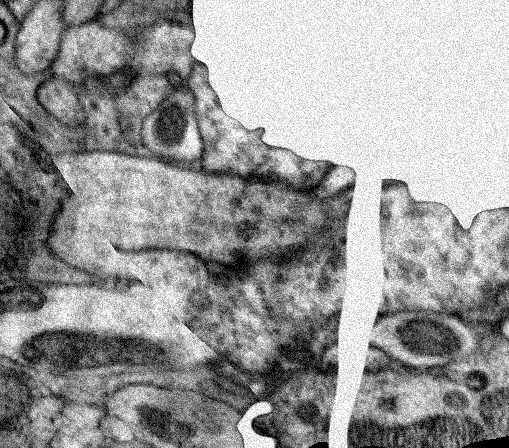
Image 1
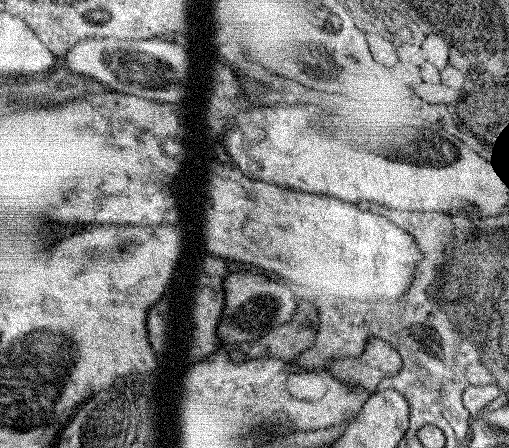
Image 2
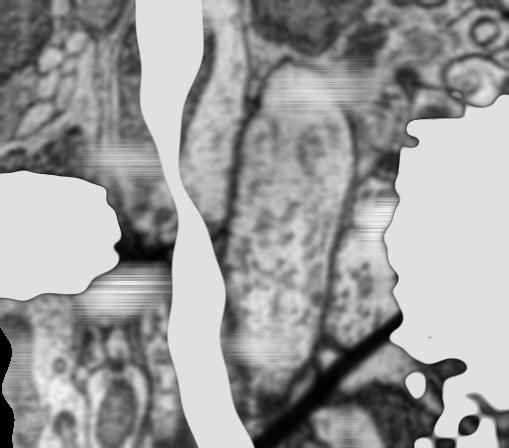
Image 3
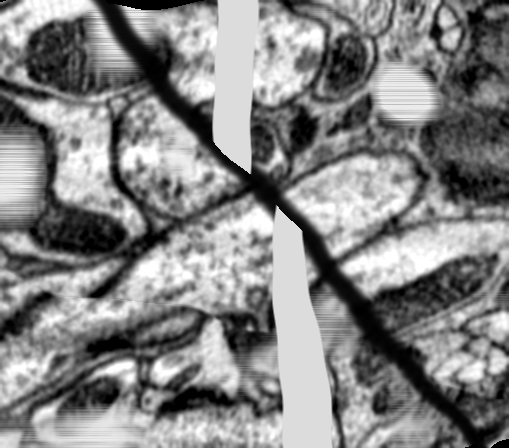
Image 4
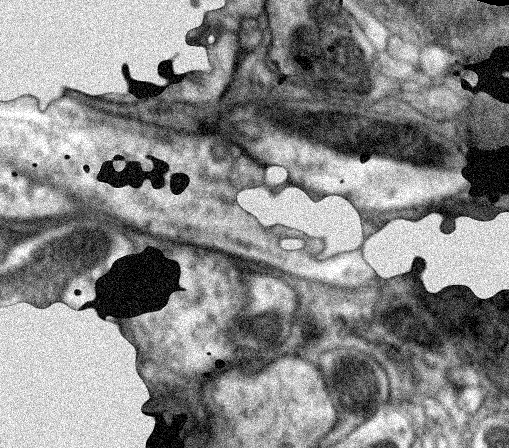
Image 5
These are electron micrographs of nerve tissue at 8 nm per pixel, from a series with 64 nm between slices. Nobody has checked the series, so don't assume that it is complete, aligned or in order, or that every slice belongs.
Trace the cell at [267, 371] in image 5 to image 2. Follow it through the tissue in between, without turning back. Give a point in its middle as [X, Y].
[247, 396]

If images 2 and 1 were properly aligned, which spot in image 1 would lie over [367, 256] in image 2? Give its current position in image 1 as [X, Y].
[94, 196]

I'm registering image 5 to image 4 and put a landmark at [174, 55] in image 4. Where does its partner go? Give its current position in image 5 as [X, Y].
[232, 424]

